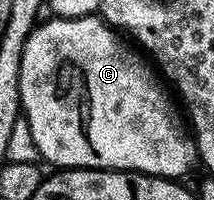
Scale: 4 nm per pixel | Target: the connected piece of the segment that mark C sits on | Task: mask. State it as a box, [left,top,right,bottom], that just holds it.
[20,16,198,179]

